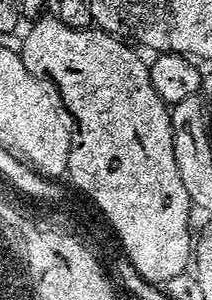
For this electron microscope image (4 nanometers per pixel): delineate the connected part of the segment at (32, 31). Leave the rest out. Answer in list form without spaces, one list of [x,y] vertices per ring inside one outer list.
[[[40,16],[28,26],[31,27],[28,28],[27,35],[23,38],[23,47],[21,47],[25,68],[29,68],[29,72],[34,78],[49,80],[52,86],[56,86],[59,89],[61,100],[67,105],[73,122],[81,122],[81,128],[77,134],[85,134],[85,148],[89,150],[89,152],[85,152],[85,176],[93,176],[93,180],[85,182],[85,196],[95,201],[96,208],[107,217],[108,224],[115,229],[115,234],[119,237],[120,244],[123,245],[122,253],[132,262],[133,268],[137,270],[140,276],[145,281],[154,284],[166,284],[169,280],[173,280],[173,276],[184,273],[192,265],[191,213],[193,213],[193,207],[189,192],[185,192],[185,184],[181,184],[181,172],[177,172],[177,160],[173,152],[171,112],[167,103],[163,102],[161,96],[157,96],[157,91],[153,89],[153,80],[149,80],[149,72],[147,71],[148,63],[142,62],[138,54],[140,51],[138,49],[135,49],[136,51],[130,50],[124,39],[117,38],[114,34],[106,34],[104,30],[98,28],[78,30],[69,24],[61,24],[61,20],[54,16]]]

